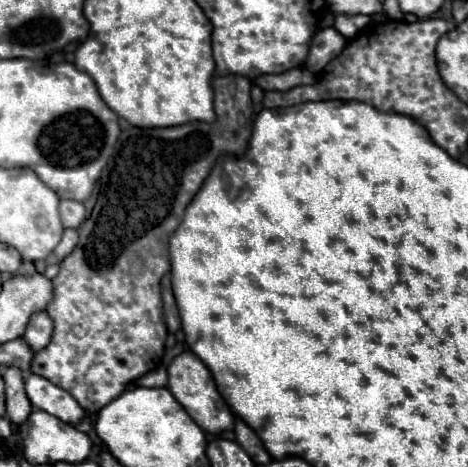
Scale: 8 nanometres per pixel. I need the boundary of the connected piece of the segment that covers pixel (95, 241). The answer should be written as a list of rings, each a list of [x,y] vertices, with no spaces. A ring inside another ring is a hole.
[[[227,74],[221,78],[213,80],[213,88],[215,88],[215,114],[217,114],[217,122],[207,124],[207,122],[189,122],[183,126],[173,126],[173,128],[129,128],[123,130],[117,142],[117,154],[109,172],[109,180],[103,186],[97,204],[91,212],[91,216],[83,222],[83,226],[79,226],[79,244],[77,248],[61,262],[61,270],[59,274],[53,278],[55,284],[55,296],[53,302],[47,306],[47,314],[53,320],[53,338],[49,342],[49,346],[41,352],[35,354],[35,358],[31,360],[31,372],[41,375],[55,384],[61,386],[63,390],[67,390],[79,404],[81,408],[89,410],[89,412],[99,412],[103,406],[107,406],[107,402],[115,400],[133,380],[137,380],[139,376],[151,372],[161,364],[163,358],[163,350],[165,350],[165,338],[167,338],[167,326],[165,326],[165,318],[163,318],[163,300],[161,300],[161,278],[163,274],[171,268],[171,260],[169,260],[169,236],[179,228],[183,216],[185,216],[185,208],[191,204],[193,196],[199,192],[201,184],[205,182],[205,178],[209,176],[211,168],[217,162],[217,156],[221,154],[235,154],[241,156],[247,150],[247,144],[251,140],[251,124],[253,124],[253,100],[251,100],[251,80],[247,76],[239,76],[239,74]]]

